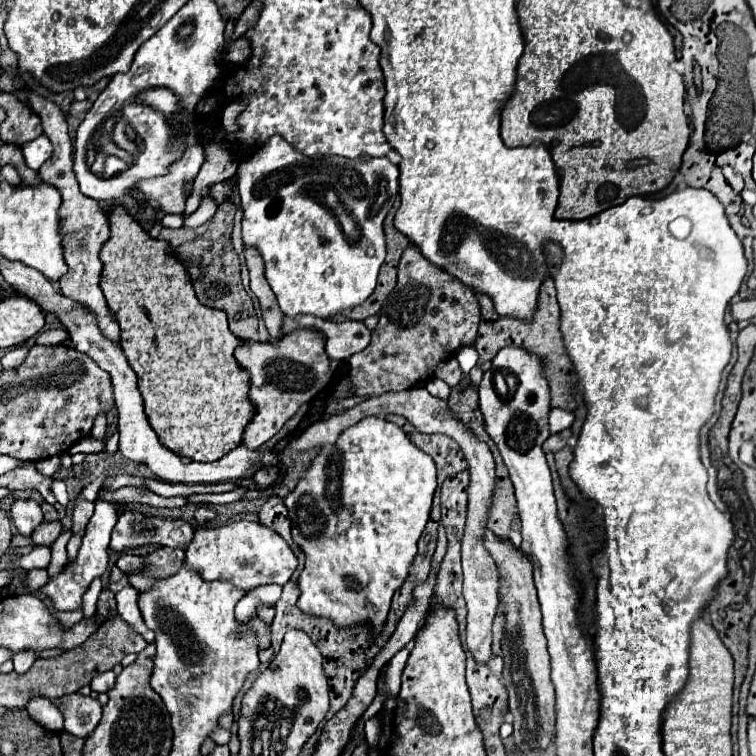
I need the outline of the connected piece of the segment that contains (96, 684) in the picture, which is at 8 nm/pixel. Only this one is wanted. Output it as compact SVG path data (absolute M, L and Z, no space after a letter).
M113 671L99 673L99 675L93 677L93 681L91 681L91 689L97 691L97 693L107 693L113 685L115 685L115 673L113 673Z

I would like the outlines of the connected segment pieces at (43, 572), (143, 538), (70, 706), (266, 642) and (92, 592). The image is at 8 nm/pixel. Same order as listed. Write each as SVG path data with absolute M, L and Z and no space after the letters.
M31 569L27 573L27 585L29 589L35 589L35 587L43 587L47 581L49 581L49 575L47 575L47 569Z
M125 511L119 515L117 525L111 533L111 549L135 549L147 543L165 545L165 547L186 547L191 543L194 529L184 520L159 519L143 515L139 511Z
M72 693L55 699L55 705L63 713L65 731L75 737L91 735L102 717L102 705L91 696Z
M259 617L253 619L253 621L249 621L247 629L255 631L257 641L259 641L259 649L267 649L267 647L271 647L271 631L269 631L269 627L267 627Z
M100 577L93 580L90 584L89 589L87 590L88 592L86 592L83 596L82 610L84 618L89 619L95 615L97 610L98 597L102 589L103 587Z

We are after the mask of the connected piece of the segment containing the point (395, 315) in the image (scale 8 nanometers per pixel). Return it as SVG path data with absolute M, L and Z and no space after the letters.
M409 245L399 261L395 291L383 303L379 311L379 325L371 331L371 343L361 353L355 353L347 359L351 367L351 397L373 397L385 391L403 391L419 381L433 377L437 365L451 357L455 349L471 345L477 335L477 325L479 303L475 291L467 289L467 285L463 285L461 281L455 281L455 277L449 277L449 273L443 273L443 269L431 265L419 253L419 249L415 249L415 245Z

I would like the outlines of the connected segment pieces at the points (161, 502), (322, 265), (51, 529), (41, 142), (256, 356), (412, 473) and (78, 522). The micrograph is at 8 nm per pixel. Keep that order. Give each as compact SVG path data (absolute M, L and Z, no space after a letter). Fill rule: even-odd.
M127 486L113 491L100 491L98 498L114 502L118 505L122 503L127 505L139 503L157 508L175 508L187 504L185 496L165 498L151 492L150 490L134 486Z
M279 135L271 137L249 161L239 163L237 189L241 207L245 207L243 243L261 253L265 279L287 317L315 315L333 319L347 309L355 309L373 293L381 263L385 261L383 219L393 207L399 185L397 177L399 169L387 157L357 161L343 157L305 157ZM343 217L349 217L349 223Z
M57 521L57 523L41 523L41 525L33 531L31 539L33 539L35 545L51 547L59 535L61 535L61 523L59 523L59 521Z
M45 135L37 137L35 141L23 145L23 155L25 155L25 163L31 167L31 169L39 169L53 153L53 147L49 143L49 139Z
M299 329L283 335L275 345L245 343L235 349L235 359L251 375L249 397L257 409L251 425L245 427L243 443L259 447L269 441L305 403L317 397L331 381L331 359L325 353L325 339L317 329Z
M381 417L361 419L359 423L347 427L335 443L325 445L319 451L319 455L313 459L309 469L303 473L295 491L289 493L283 499L287 509L289 509L289 517L291 517L293 541L299 543L301 551L305 553L305 569L299 577L301 595L297 599L297 607L307 615L327 617L329 621L335 621L335 625L339 625L339 627L349 627L349 625L355 625L355 623L367 623L367 625L371 625L371 635L379 633L379 629L383 629L383 625L385 625L389 605L391 605L391 597L395 595L395 591L405 583L405 579L411 573L411 565L413 565L413 559L417 555L417 541L419 541L419 537L421 537L421 533L423 533L423 529L429 521L429 511L431 511L435 487L437 487L437 477L435 477L435 463L431 461L431 457L427 457L427 453L423 453L421 449L415 449L415 445L409 441L409 437L397 425L391 425Z
M77 497L75 509L73 509L73 533L81 533L85 529L85 525L89 523L91 515L93 515L93 503Z

